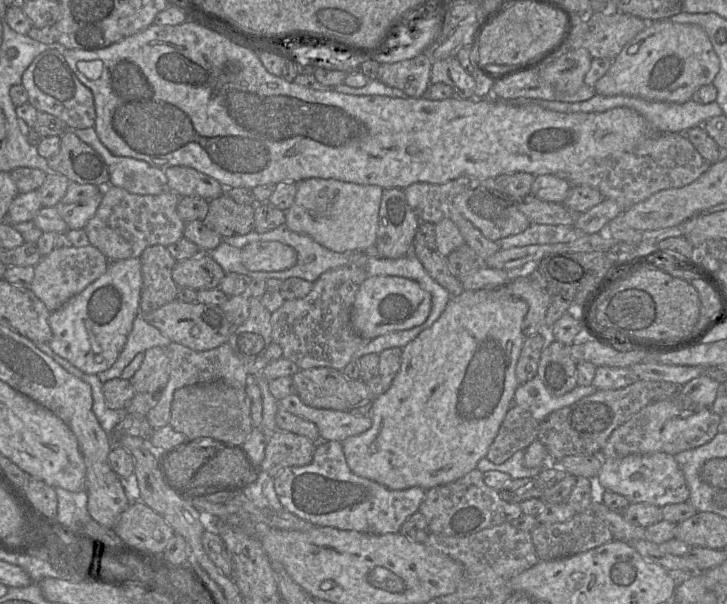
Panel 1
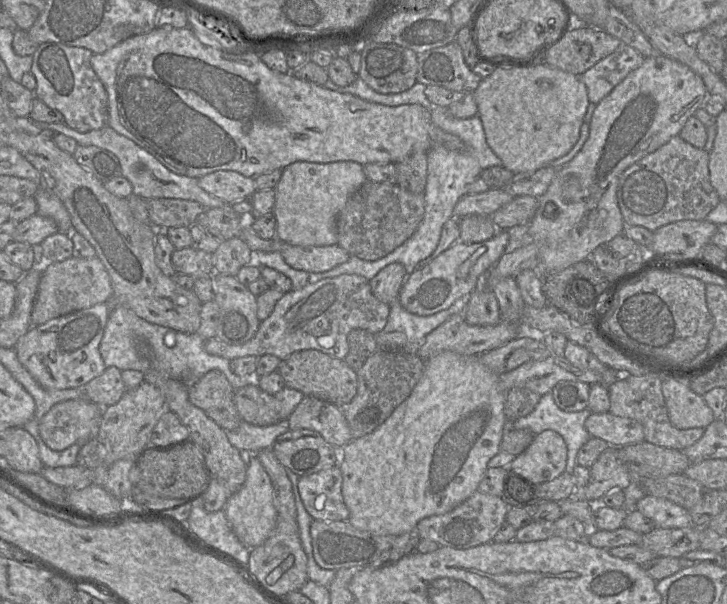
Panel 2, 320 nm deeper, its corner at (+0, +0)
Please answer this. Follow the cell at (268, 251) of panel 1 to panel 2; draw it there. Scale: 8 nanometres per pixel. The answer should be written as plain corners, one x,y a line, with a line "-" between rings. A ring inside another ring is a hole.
282,243
280,251
284,261
295,270
325,272
343,264
351,255
339,245
295,246

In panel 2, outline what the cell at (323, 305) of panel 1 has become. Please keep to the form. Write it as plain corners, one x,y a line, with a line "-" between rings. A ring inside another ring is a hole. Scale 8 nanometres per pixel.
343,274
285,293
249,341
231,345
218,338
212,338
206,340
204,348
209,354
230,361
245,356
261,357
266,354
284,360
296,351
308,349
344,359
350,351
349,332
353,329
363,329
377,334
385,327
389,313
390,305
374,296
369,280
355,274

